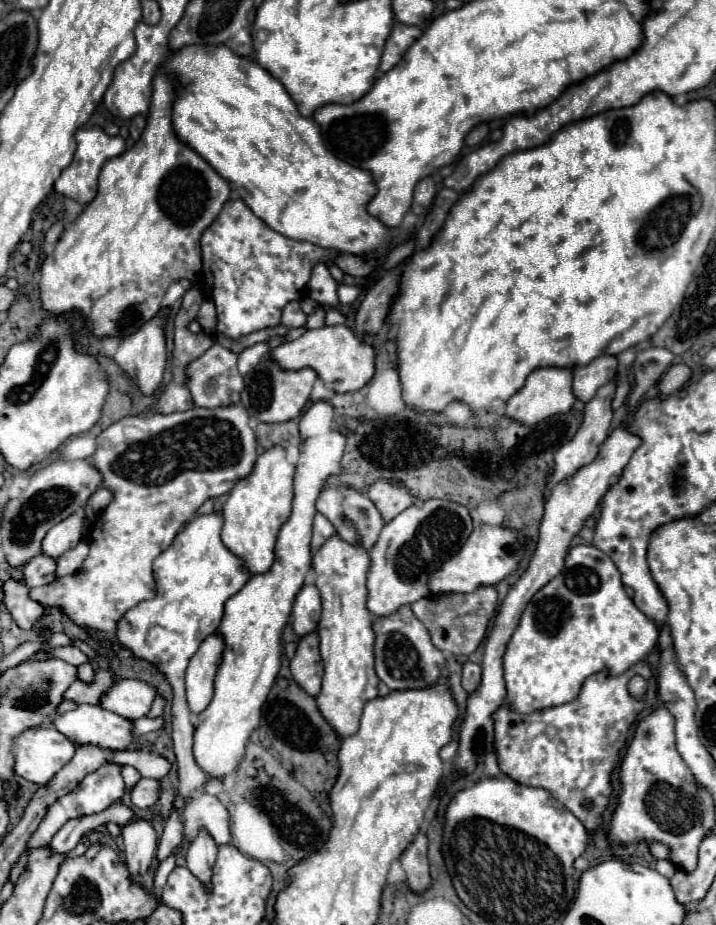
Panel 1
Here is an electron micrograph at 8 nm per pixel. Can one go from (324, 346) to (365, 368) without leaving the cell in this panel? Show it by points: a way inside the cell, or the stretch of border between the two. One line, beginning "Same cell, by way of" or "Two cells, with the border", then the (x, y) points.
Same cell, by way of (338, 345), (343, 357)

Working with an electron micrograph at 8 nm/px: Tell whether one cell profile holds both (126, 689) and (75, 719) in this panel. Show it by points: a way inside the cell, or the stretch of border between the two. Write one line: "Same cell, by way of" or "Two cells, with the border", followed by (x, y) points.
Two cells, with the border (100, 705), (101, 708), (105, 708), (105, 710), (110, 710), (111, 712), (119, 714), (119, 716), (127, 718), (127, 720), (133, 722)

